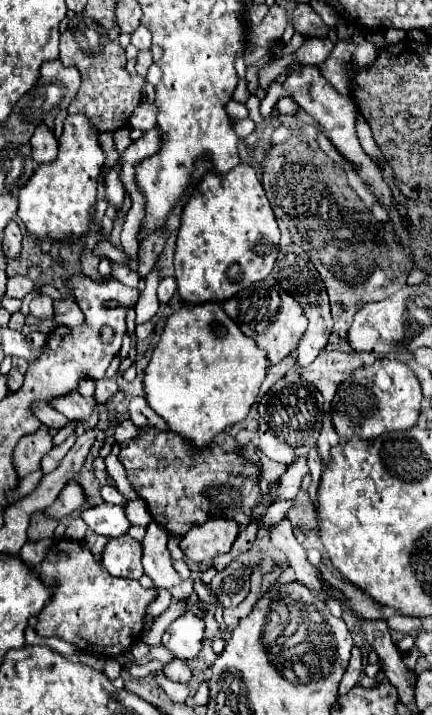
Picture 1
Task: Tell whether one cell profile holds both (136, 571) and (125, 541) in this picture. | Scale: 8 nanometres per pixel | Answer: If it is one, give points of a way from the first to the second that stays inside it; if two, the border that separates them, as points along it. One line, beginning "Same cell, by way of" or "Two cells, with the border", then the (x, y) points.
Same cell, by way of (135, 561)

